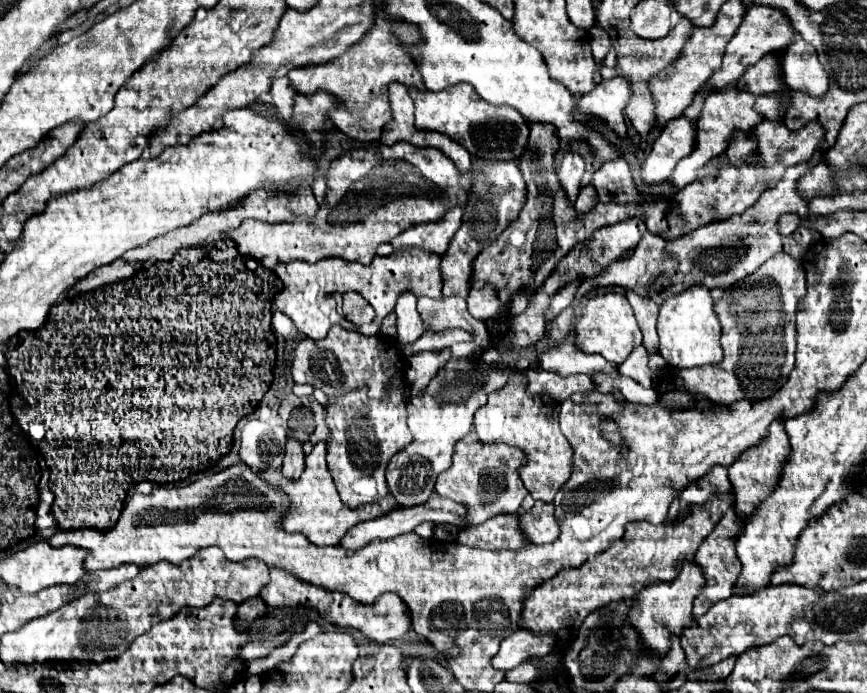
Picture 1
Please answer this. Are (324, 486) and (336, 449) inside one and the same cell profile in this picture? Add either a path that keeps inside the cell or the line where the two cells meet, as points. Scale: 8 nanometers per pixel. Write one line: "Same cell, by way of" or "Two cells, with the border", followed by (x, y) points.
Two cells, with the border (325, 441), (326, 461), (341, 500), (352, 509), (377, 505), (381, 502)

